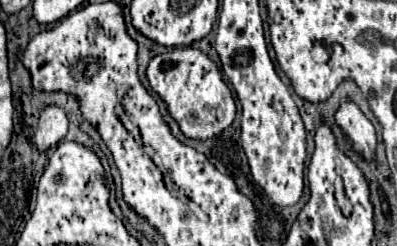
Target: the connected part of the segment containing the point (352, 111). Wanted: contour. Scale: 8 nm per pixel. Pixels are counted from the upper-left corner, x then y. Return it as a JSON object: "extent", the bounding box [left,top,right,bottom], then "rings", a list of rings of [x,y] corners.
{"extent":[337,102,377,160],"rings":[[[347,102],[347,104],[341,104],[337,114],[337,124],[347,132],[347,136],[351,138],[355,150],[363,152],[363,156],[367,160],[373,160],[375,158],[375,144],[377,144],[377,138],[375,138],[375,128],[373,124],[363,116],[363,112]]]}

